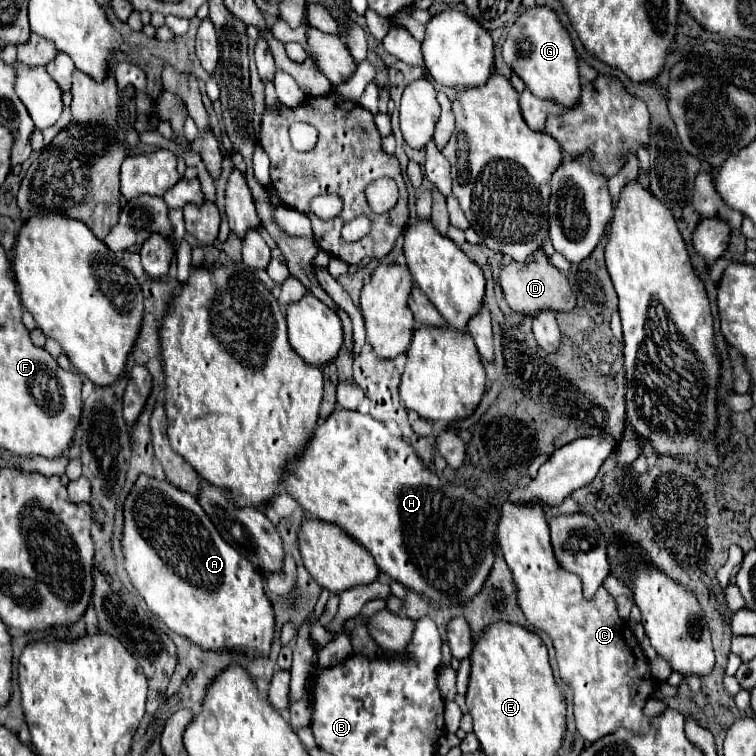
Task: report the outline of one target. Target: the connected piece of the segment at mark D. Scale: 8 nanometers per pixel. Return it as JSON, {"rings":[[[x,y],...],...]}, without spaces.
{"rings":[[[537,249],[529,261],[521,265],[519,271],[507,271],[507,267],[499,275],[499,285],[503,289],[503,295],[509,303],[509,307],[517,313],[525,315],[537,315],[541,309],[551,309],[551,311],[569,311],[575,305],[575,293],[571,291],[565,273],[561,273],[557,267],[553,267],[547,259],[547,255]]]}

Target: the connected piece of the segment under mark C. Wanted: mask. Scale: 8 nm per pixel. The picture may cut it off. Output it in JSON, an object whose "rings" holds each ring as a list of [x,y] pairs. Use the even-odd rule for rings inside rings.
{"rings":[[[507,499],[501,505],[503,507],[501,507],[499,521],[497,521],[499,549],[505,557],[505,563],[509,565],[509,569],[513,573],[513,581],[515,581],[517,593],[519,593],[519,597],[517,597],[519,607],[523,609],[527,621],[531,621],[533,627],[541,629],[543,633],[547,633],[553,639],[559,675],[565,681],[565,685],[569,685],[573,689],[573,713],[575,713],[577,731],[591,743],[611,731],[617,731],[619,727],[631,729],[631,731],[641,731],[641,733],[647,731],[649,719],[643,717],[641,711],[643,711],[645,701],[651,697],[655,683],[651,683],[651,671],[649,671],[647,659],[645,659],[639,643],[635,641],[629,625],[625,625],[617,617],[615,601],[601,587],[597,591],[595,599],[591,603],[587,603],[583,599],[579,579],[575,575],[563,571],[561,567],[557,567],[553,551],[551,551],[551,543],[549,543],[547,517],[543,513],[543,507],[537,501],[535,503],[515,503],[515,501],[511,503]]]}

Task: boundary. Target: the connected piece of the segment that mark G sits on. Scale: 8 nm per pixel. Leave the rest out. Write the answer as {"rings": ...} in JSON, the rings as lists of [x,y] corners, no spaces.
{"rings":[[[531,7],[519,15],[503,43],[503,59],[525,81],[533,95],[541,99],[555,99],[563,107],[573,107],[579,101],[579,73],[577,53],[569,31],[549,7]]]}

